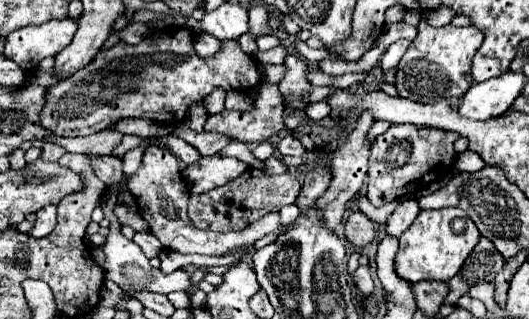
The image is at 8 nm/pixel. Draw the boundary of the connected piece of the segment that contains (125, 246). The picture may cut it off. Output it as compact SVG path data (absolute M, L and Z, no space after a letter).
M117 184L110 185L110 187L108 187L108 195L110 195L110 197L108 197L106 201L102 201L104 217L110 221L110 233L106 235L106 241L104 241L104 245L102 245L102 251L106 253L106 261L104 261L104 265L102 265L104 271L106 271L106 279L114 281L114 283L120 285L122 289L130 289L130 287L134 287L134 289L146 289L146 287L150 287L150 283L152 283L152 291L158 291L158 293L164 293L164 295L168 295L168 293L172 293L172 291L180 291L180 289L188 291L194 283L192 283L190 275L188 275L184 269L176 269L174 273L164 275L160 269L150 267L146 255L142 253L142 249L140 249L136 243L132 243L130 239L122 237L122 233L120 233L120 221L118 221L118 217L114 215L117 191Z

